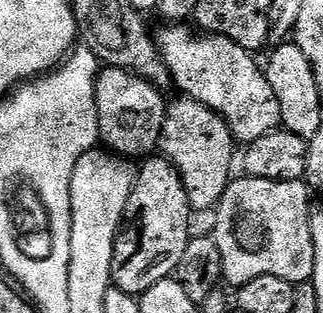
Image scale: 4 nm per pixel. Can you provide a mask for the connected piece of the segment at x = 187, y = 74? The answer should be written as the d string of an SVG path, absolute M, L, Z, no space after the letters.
M171 22L157 34L157 49L159 57L165 62L169 70L174 87L191 99L209 106L222 120L227 123L231 135L235 137L240 145L252 144L257 138L276 131L281 124L281 106L277 106L277 98L273 98L273 86L269 86L267 73L255 61L256 57L247 52L237 42L233 42L224 36L212 36L210 34L198 34L196 29L183 22Z

